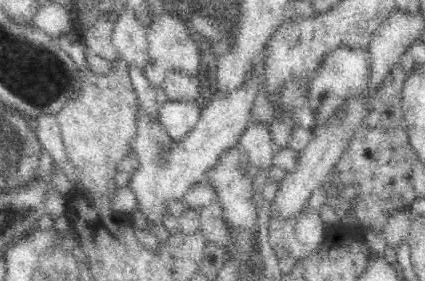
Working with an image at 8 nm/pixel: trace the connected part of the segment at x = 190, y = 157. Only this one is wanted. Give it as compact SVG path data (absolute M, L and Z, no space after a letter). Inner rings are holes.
M249 79L245 86L235 90L229 98L224 98L217 92L211 103L203 108L197 128L190 130L179 140L175 140L162 128L161 121L157 126L152 126L140 110L137 138L131 144L132 153L137 154L139 159L139 170L131 175L128 186L136 194L137 210L145 214L149 222L155 222L158 225L170 224L171 221L165 210L167 202L183 200L187 191L204 180L206 173L217 166L217 162L225 152L239 146L251 122L250 111L255 98L255 79Z

